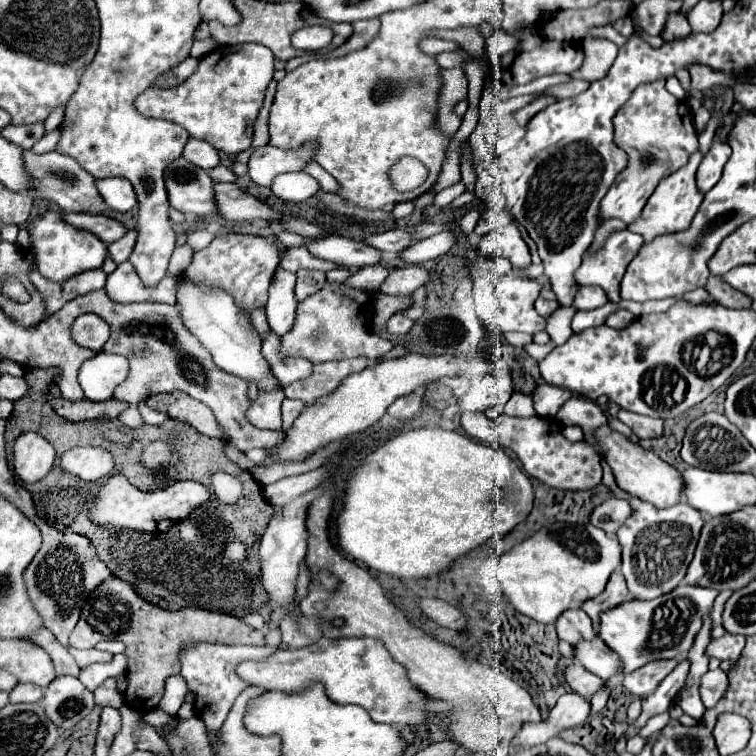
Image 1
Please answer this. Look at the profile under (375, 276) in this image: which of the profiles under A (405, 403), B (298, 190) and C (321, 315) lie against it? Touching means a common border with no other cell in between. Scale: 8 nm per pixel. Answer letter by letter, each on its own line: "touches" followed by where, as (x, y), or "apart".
A: apart
B: apart
C: touches (357, 289)

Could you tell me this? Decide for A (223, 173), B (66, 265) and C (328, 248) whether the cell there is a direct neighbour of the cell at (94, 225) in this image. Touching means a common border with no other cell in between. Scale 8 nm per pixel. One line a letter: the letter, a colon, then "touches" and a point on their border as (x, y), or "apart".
A: apart
B: touches (83, 228)
C: apart

